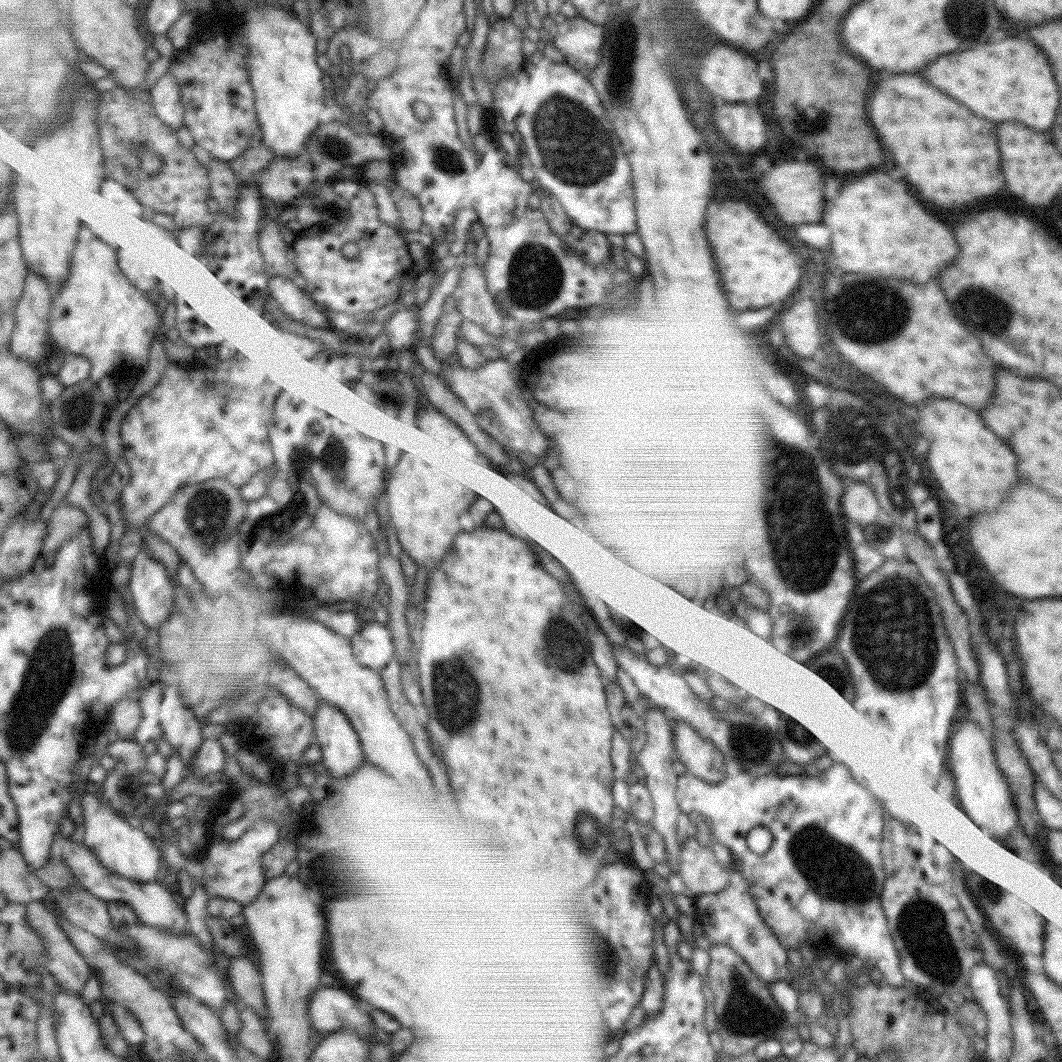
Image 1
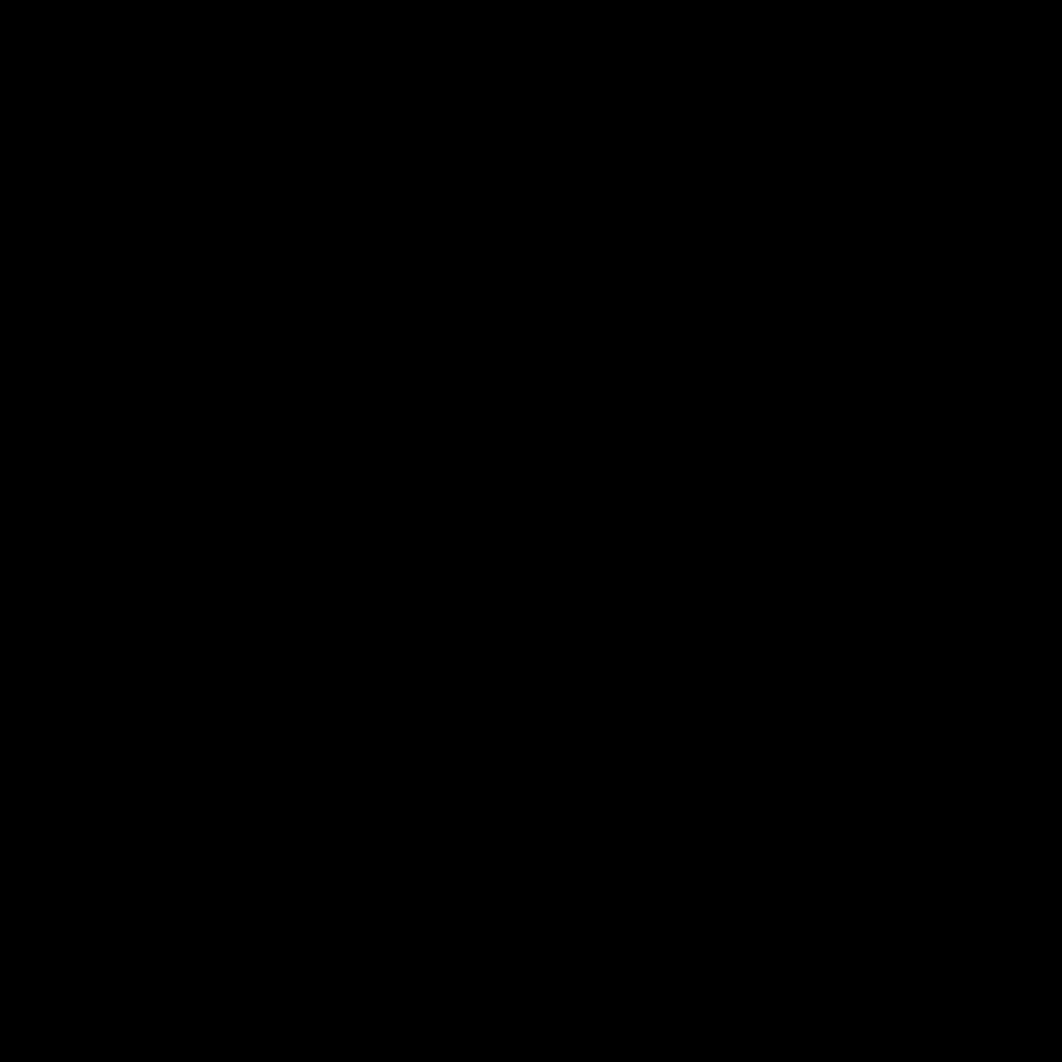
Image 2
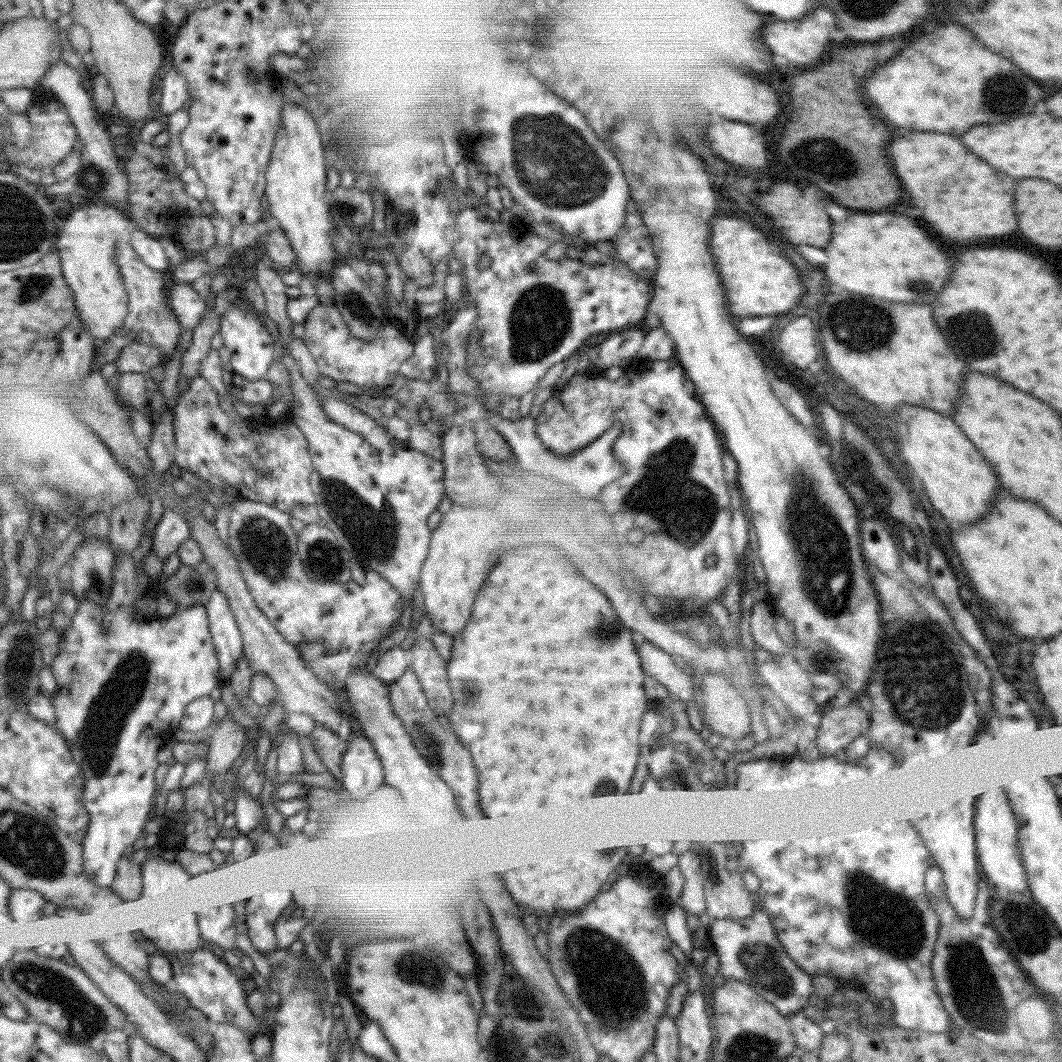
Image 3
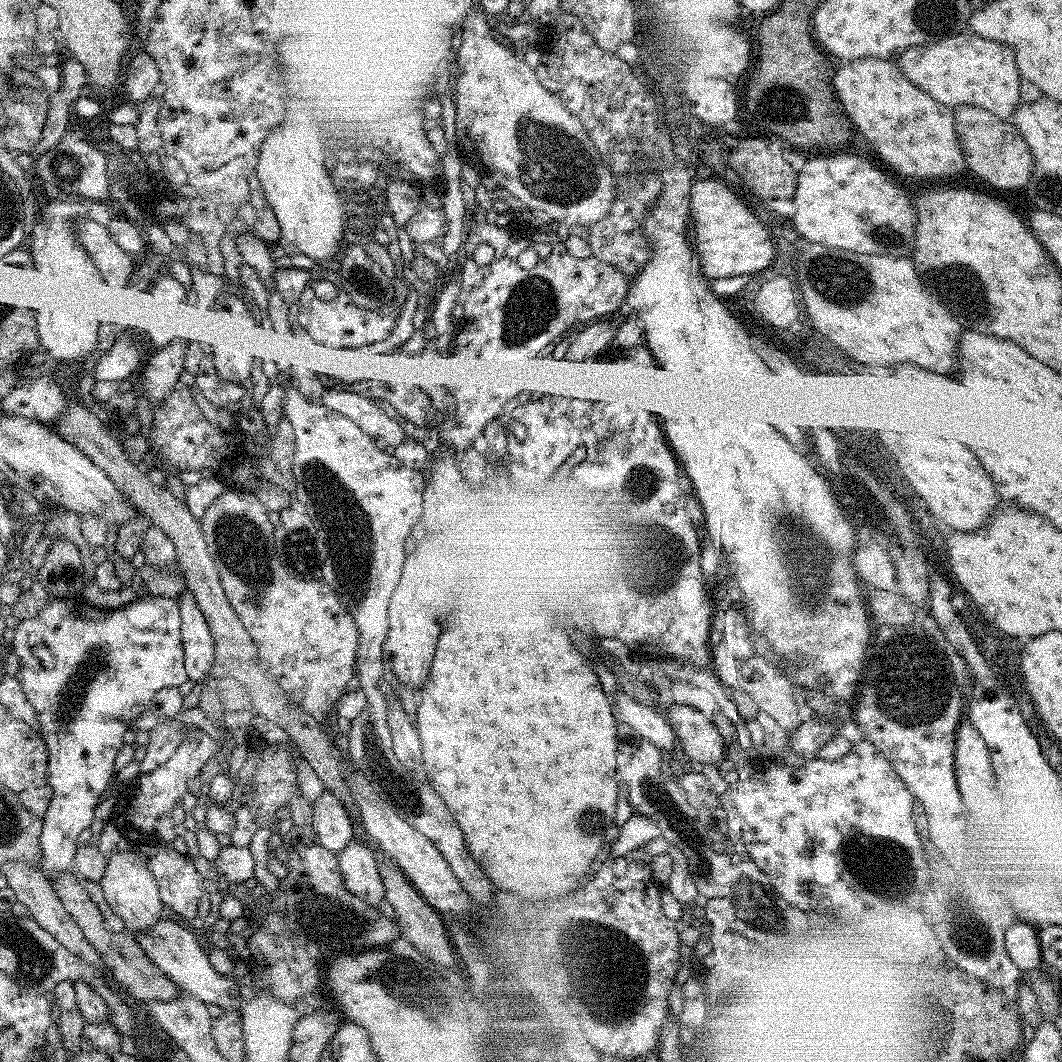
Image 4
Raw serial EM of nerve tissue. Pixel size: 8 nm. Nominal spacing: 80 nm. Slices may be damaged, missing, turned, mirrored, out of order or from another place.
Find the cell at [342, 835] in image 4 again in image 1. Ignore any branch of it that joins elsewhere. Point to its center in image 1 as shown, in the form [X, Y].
[343, 755]

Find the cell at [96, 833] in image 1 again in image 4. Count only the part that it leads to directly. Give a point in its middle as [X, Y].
[131, 889]

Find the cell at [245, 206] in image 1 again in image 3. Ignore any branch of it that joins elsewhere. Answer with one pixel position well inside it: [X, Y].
[249, 342]

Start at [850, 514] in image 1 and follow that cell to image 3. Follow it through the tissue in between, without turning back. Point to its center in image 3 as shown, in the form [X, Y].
[881, 550]

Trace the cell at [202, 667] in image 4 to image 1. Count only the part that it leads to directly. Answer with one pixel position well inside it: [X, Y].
[155, 601]

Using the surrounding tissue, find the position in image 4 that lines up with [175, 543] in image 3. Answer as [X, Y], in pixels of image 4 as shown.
[145, 535]

